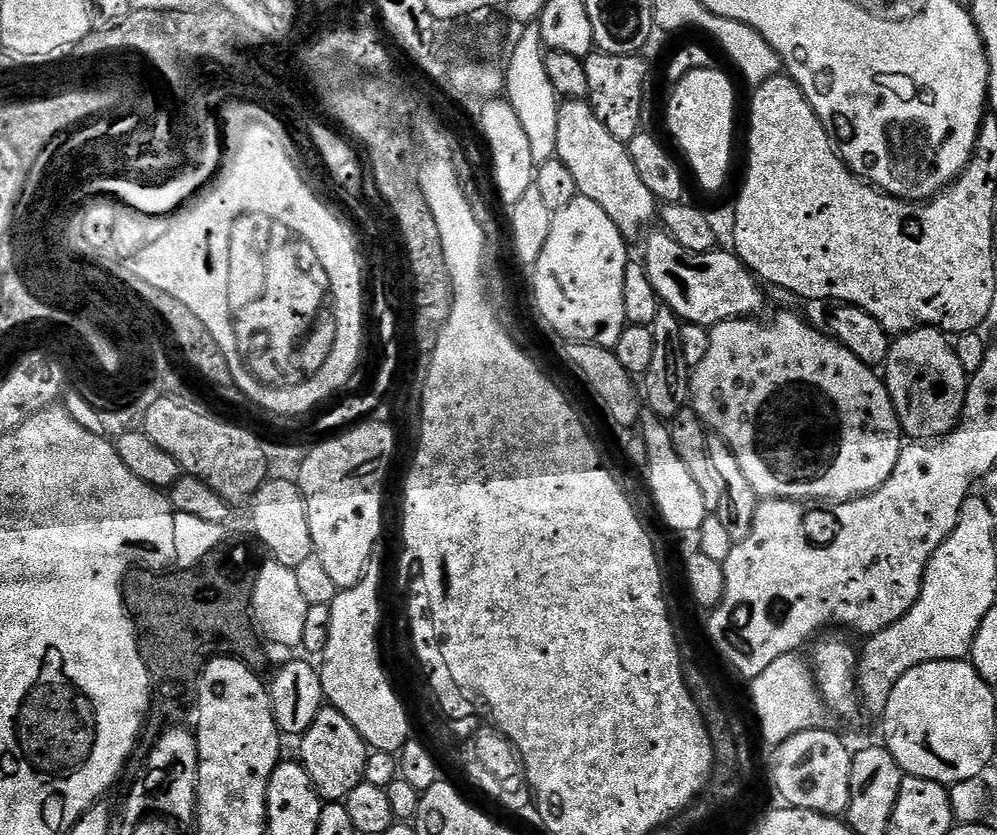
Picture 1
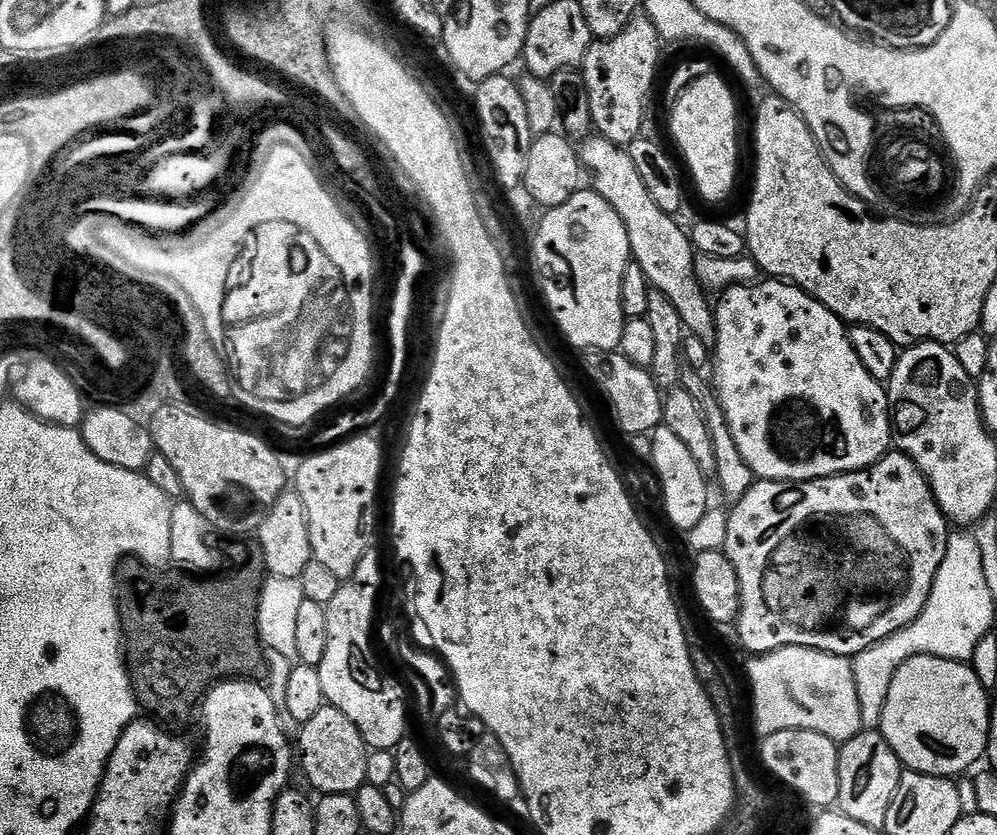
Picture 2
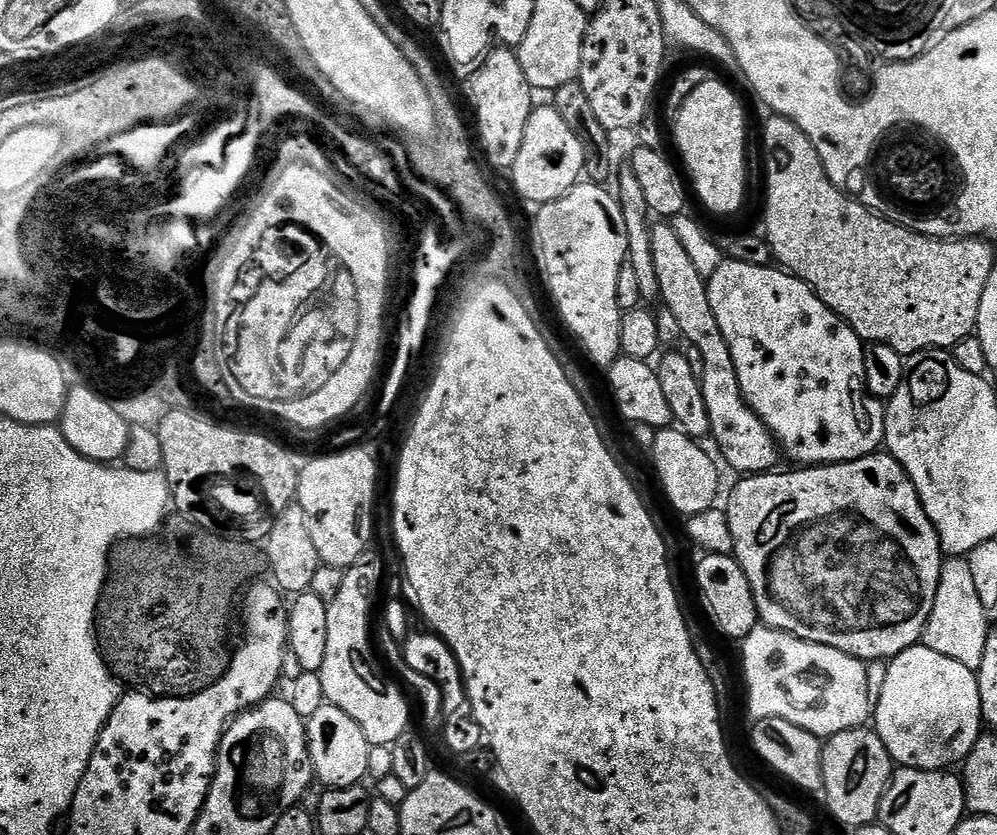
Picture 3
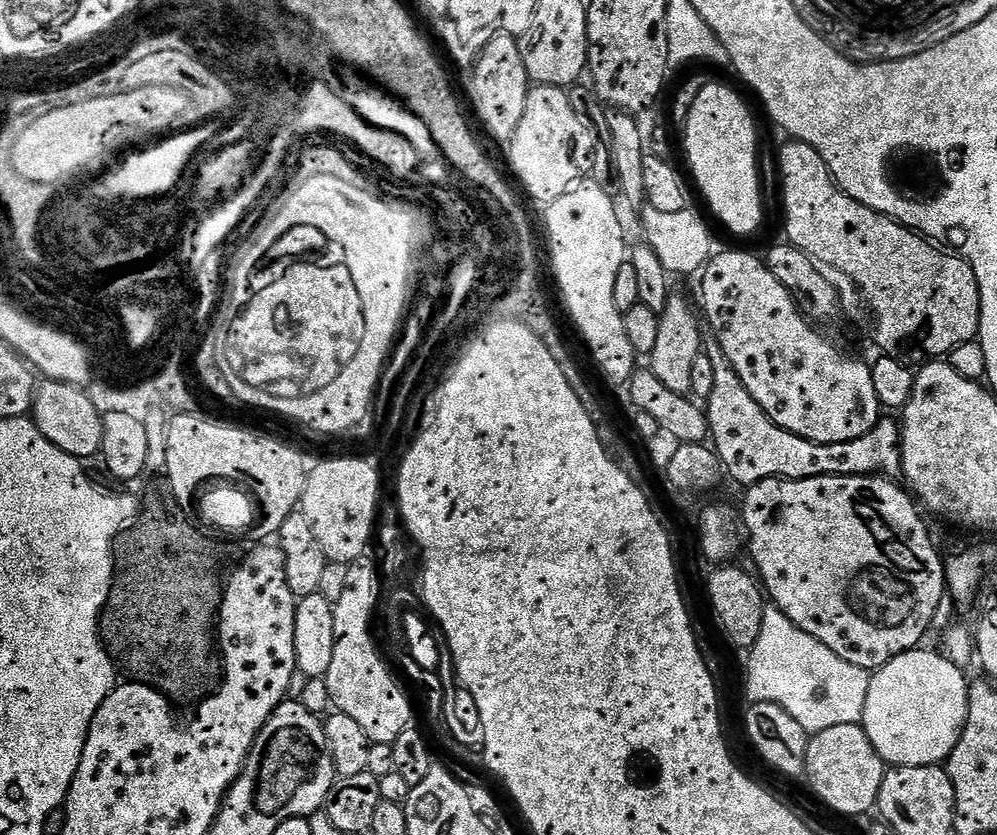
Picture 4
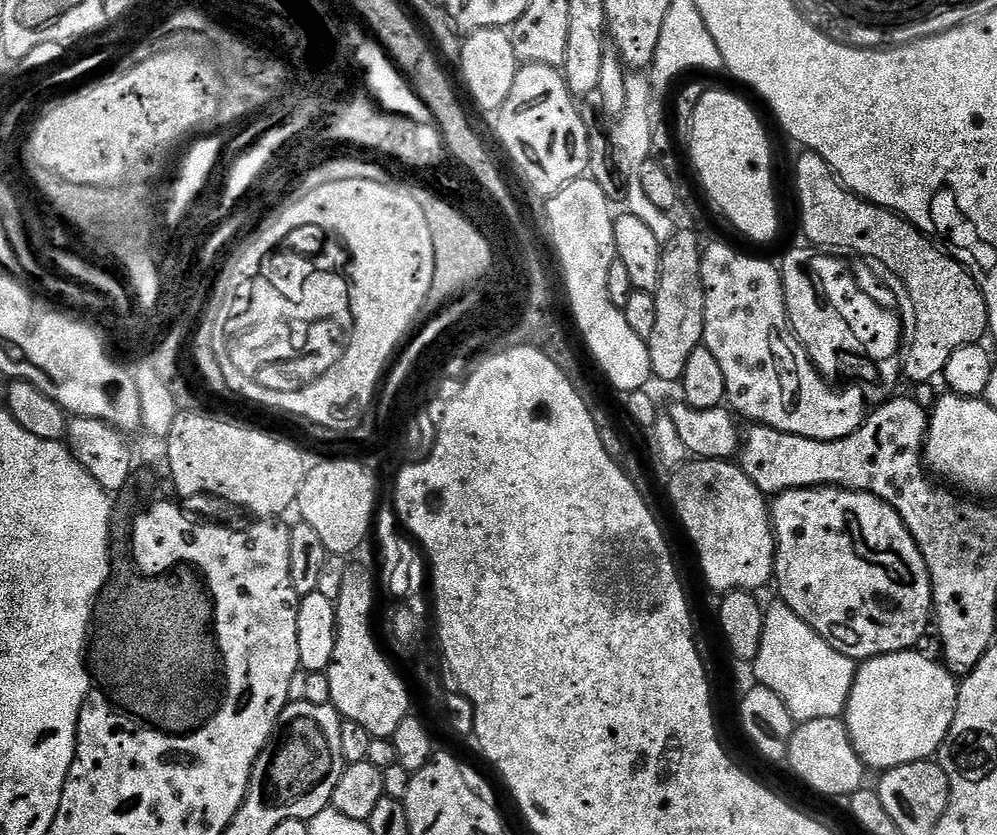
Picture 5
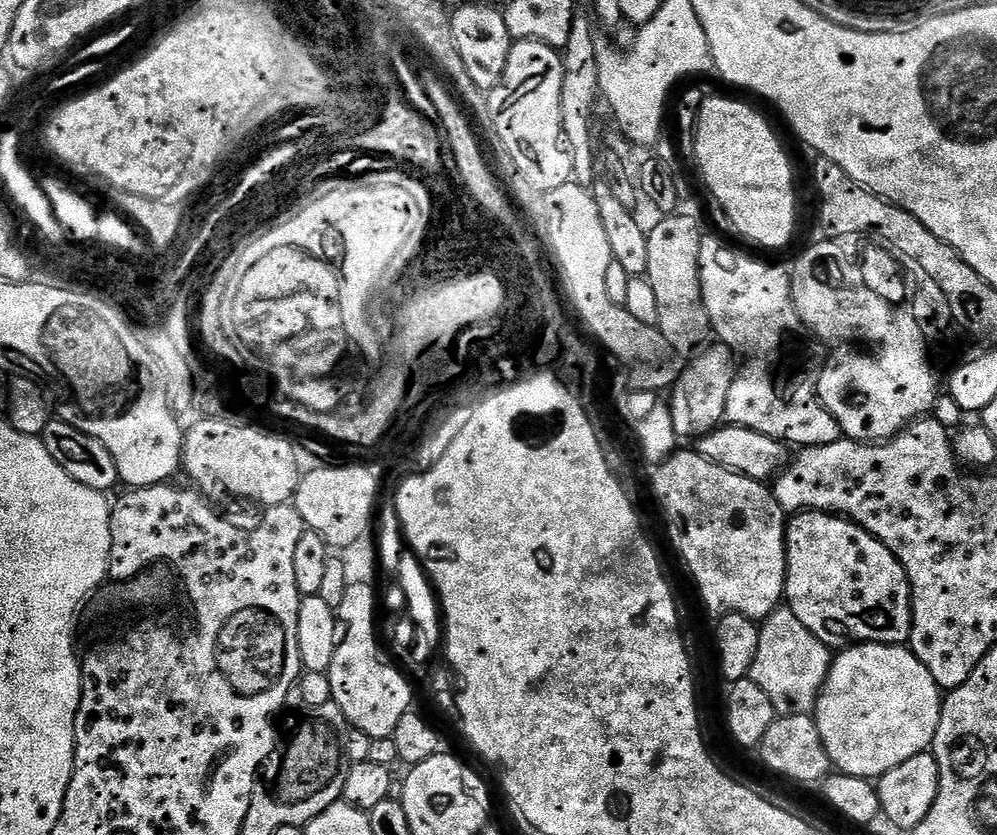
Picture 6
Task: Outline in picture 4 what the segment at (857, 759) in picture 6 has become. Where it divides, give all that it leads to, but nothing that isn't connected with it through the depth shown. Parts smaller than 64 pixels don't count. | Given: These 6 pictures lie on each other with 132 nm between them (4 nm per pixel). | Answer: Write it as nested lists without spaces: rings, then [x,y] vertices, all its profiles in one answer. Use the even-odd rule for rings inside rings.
[[[904,652],[886,666],[871,673],[870,690],[866,694],[866,710],[862,727],[870,738],[874,750],[884,759],[885,765],[913,768],[914,766],[940,766],[958,746],[968,717],[968,689],[970,680],[964,677],[965,669],[947,656],[936,652]]]

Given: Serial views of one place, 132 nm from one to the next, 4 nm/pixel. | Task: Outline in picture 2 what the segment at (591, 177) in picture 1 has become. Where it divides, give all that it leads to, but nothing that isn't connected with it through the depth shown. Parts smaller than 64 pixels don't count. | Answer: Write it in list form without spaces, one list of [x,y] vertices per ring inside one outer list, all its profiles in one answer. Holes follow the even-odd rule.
[[[593,134],[579,145],[578,155],[581,165],[592,175],[591,187],[610,206],[614,206],[618,218],[626,226],[626,234],[630,238],[632,260],[642,266],[642,274],[646,274],[649,285],[655,291],[666,294],[678,310],[680,321],[691,335],[702,338],[709,346],[716,342],[716,314],[713,301],[708,301],[709,293],[695,276],[695,260],[697,253],[693,249],[691,235],[680,229],[679,219],[661,210],[658,202],[646,190],[634,161],[630,159],[627,147],[615,144],[605,136]]]

